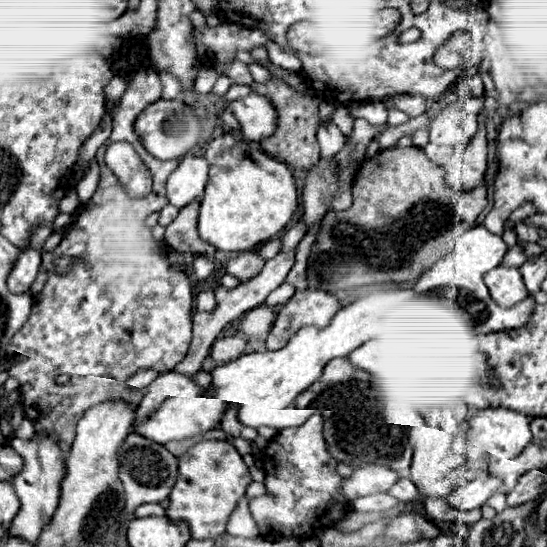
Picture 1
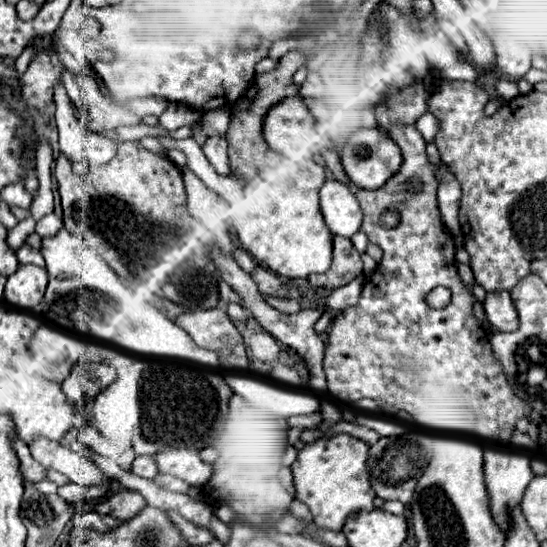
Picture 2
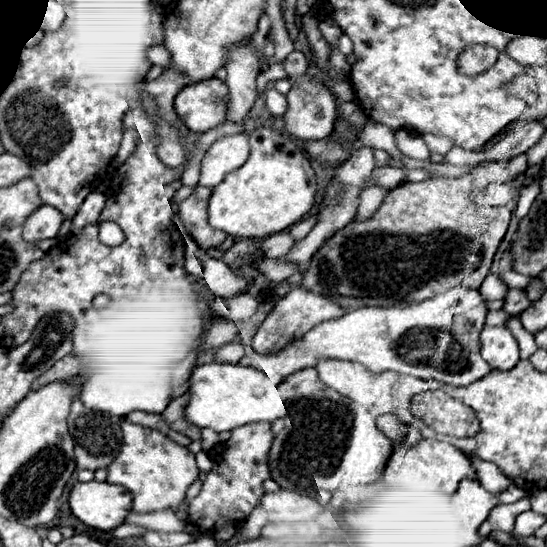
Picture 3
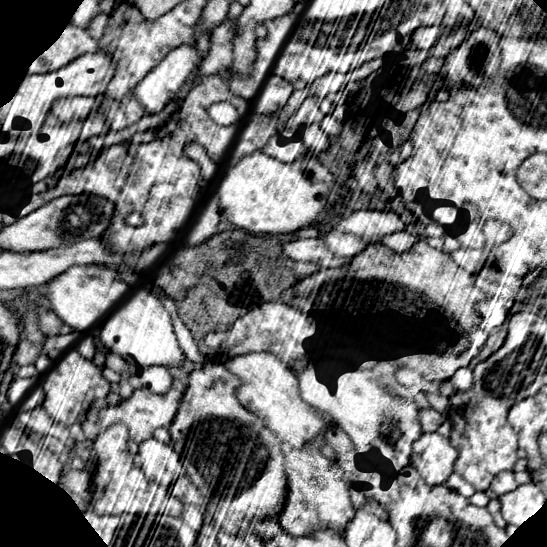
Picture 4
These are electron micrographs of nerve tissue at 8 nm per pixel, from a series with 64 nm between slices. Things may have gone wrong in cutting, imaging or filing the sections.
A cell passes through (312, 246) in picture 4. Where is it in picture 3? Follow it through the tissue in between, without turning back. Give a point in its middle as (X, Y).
(276, 246)

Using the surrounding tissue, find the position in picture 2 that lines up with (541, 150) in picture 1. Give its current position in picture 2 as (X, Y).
(4, 138)

